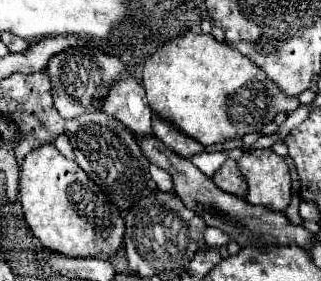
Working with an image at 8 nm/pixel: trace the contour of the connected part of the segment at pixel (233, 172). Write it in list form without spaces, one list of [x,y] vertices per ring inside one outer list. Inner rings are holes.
[[[231,158],[225,160],[225,164],[211,178],[221,190],[225,190],[229,194],[235,194],[235,196],[245,196],[247,182],[245,182],[245,178],[243,178],[235,160],[231,160]]]

